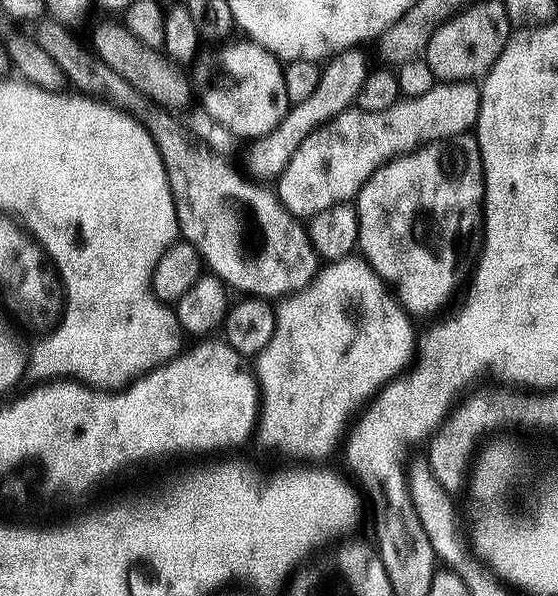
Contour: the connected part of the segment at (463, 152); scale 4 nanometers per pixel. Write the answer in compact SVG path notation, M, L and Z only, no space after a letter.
M464 135L462 137L449 137L446 141L437 141L430 145L412 149L410 153L404 153L401 157L396 157L393 161L388 161L382 165L368 181L361 187L357 198L357 212L359 215L359 244L358 252L363 260L369 262L375 274L387 283L396 301L407 310L408 314L416 318L423 317L426 313L435 313L438 309L443 309L451 301L451 296L455 293L455 288L459 285L459 268L463 265L463 260L467 257L467 252L480 240L481 226L484 224L483 202L485 194L483 192L483 160L479 154L479 143L474 136Z

